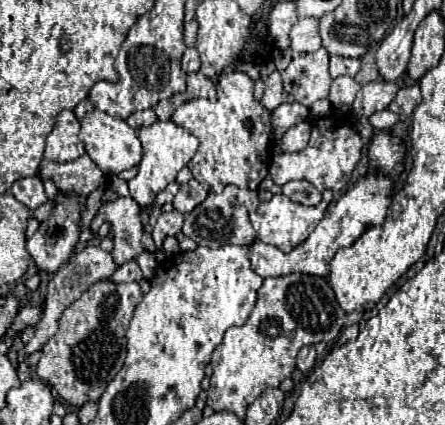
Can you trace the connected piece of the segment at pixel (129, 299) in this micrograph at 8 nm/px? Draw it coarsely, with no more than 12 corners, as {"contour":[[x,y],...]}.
{"contour":[[93,283],[63,311],[39,379],[77,409],[125,363],[143,291]]}

